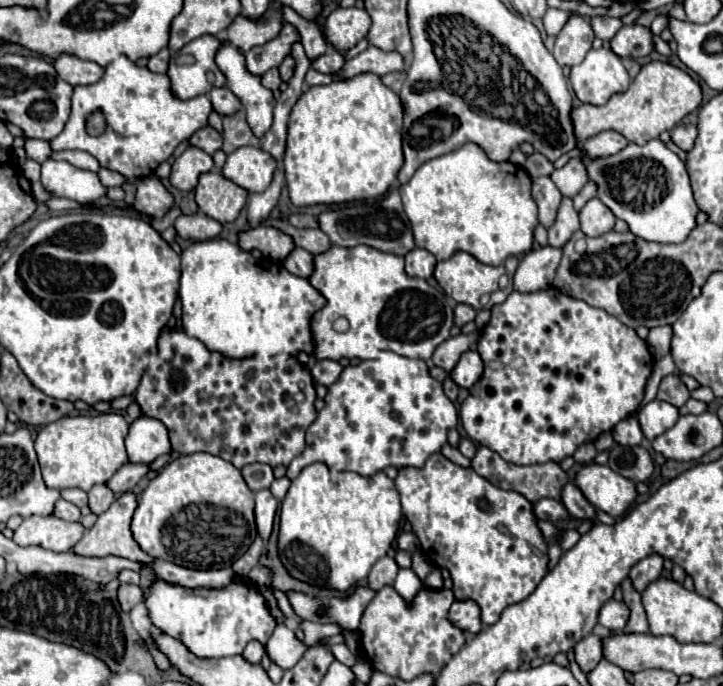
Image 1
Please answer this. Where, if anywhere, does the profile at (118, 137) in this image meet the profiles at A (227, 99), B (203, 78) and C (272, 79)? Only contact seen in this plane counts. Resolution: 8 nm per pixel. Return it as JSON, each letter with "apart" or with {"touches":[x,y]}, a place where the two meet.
{"A":{"touches":[210,101]},"B":{"touches":[177,95]},"C":"apart"}

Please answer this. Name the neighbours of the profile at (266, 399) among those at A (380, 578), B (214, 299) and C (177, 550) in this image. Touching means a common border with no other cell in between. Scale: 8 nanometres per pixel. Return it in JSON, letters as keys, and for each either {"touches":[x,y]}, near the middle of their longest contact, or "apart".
{"A":"apart","B":{"touches":[229,357]},"C":{"touches":[214,455]}}

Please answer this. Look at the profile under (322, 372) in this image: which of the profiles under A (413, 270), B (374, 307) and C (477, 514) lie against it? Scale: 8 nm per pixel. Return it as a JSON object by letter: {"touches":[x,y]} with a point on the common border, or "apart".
{"A":"apart","B":{"touches":[328,358]},"C":"apart"}

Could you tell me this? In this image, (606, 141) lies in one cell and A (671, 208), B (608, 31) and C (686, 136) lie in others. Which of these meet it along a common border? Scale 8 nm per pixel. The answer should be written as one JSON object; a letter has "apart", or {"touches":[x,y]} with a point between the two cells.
{"A":{"touches":[603,156]},"B":"apart","C":"apart"}

